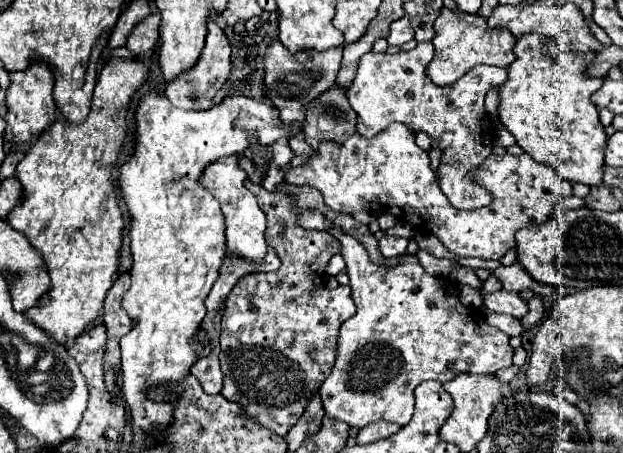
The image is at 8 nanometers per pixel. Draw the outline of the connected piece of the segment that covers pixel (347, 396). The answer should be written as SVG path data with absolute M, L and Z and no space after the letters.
M302 211L298 213L302 229L324 229L340 243L340 255L346 261L350 277L352 299L356 303L356 315L346 319L340 329L340 345L336 365L320 387L324 413L332 419L346 421L350 427L364 427L372 421L386 419L390 423L406 425L414 413L414 389L428 379L446 383L460 373L492 375L498 369L512 365L512 347L508 335L496 327L490 327L480 309L464 307L458 299L458 287L448 277L434 277L424 271L416 255L406 255L398 265L388 267L384 263L372 263L366 247L348 235L344 229L332 225L322 213Z

